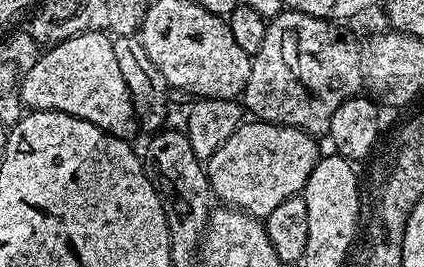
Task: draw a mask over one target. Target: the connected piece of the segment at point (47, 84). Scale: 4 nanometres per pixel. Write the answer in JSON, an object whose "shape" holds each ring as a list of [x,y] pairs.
{"shape":[[[81,32],[42,51],[35,66],[21,77],[19,100],[20,96],[26,109],[71,114],[120,140],[129,140],[132,132],[138,131],[131,94],[119,71],[113,41],[103,32]]]}

